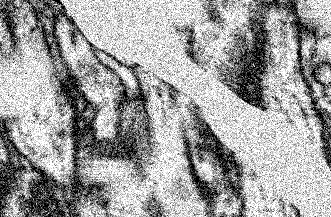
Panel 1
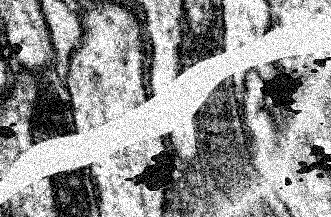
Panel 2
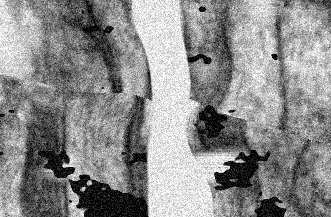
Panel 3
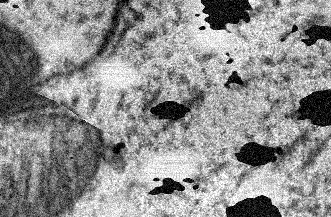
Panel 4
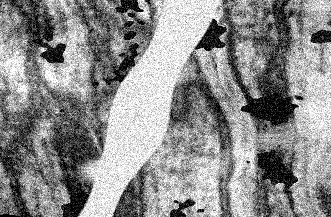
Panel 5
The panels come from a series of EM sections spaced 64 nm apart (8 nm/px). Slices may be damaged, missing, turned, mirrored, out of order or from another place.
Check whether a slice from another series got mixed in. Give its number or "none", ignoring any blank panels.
4

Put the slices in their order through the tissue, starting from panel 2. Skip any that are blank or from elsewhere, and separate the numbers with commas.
2, 3, 5, 1

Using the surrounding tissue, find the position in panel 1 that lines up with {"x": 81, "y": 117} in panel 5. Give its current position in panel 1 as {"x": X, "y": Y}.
{"x": 51, "y": 171}

